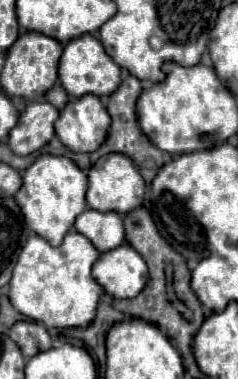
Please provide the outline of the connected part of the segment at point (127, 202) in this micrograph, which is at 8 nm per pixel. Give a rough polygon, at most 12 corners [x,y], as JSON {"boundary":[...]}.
{"boundary":[[123,154],[89,170],[87,204],[127,214],[141,206],[145,182]]}

